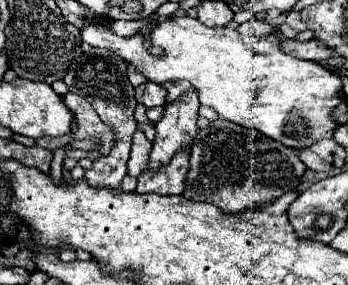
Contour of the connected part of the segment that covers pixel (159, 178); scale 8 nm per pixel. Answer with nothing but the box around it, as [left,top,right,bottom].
[137,151,189,195]

